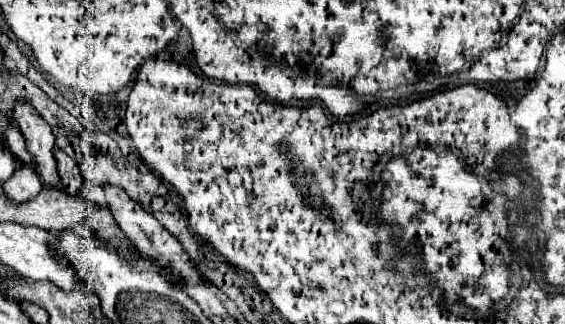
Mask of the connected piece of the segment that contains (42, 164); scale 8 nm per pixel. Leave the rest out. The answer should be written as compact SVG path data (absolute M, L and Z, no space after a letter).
M18 101L16 103L16 121L20 125L20 131L26 141L26 149L32 153L36 161L36 173L42 177L44 185L50 189L62 189L60 177L56 171L56 159L54 159L54 135L46 121L38 117L38 113L32 109L30 103Z

